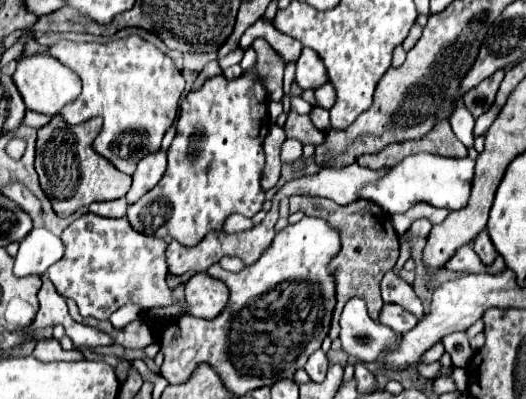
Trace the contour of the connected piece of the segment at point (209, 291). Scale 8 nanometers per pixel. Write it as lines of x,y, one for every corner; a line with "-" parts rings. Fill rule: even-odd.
205,272
191,276
185,286
185,300
191,316
215,318
225,308
227,298
227,286

